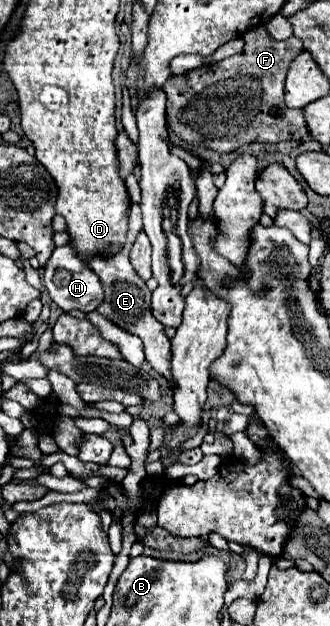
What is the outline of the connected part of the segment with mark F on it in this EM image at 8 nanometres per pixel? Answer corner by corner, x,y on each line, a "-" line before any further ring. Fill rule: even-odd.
264,25
248,29
242,39
242,53
184,75
174,75
164,83
164,93
168,97
166,125
180,143
232,153
254,141
304,141
308,137
302,109
288,109
284,105
286,71
292,57
304,49
302,41
296,37
276,41

